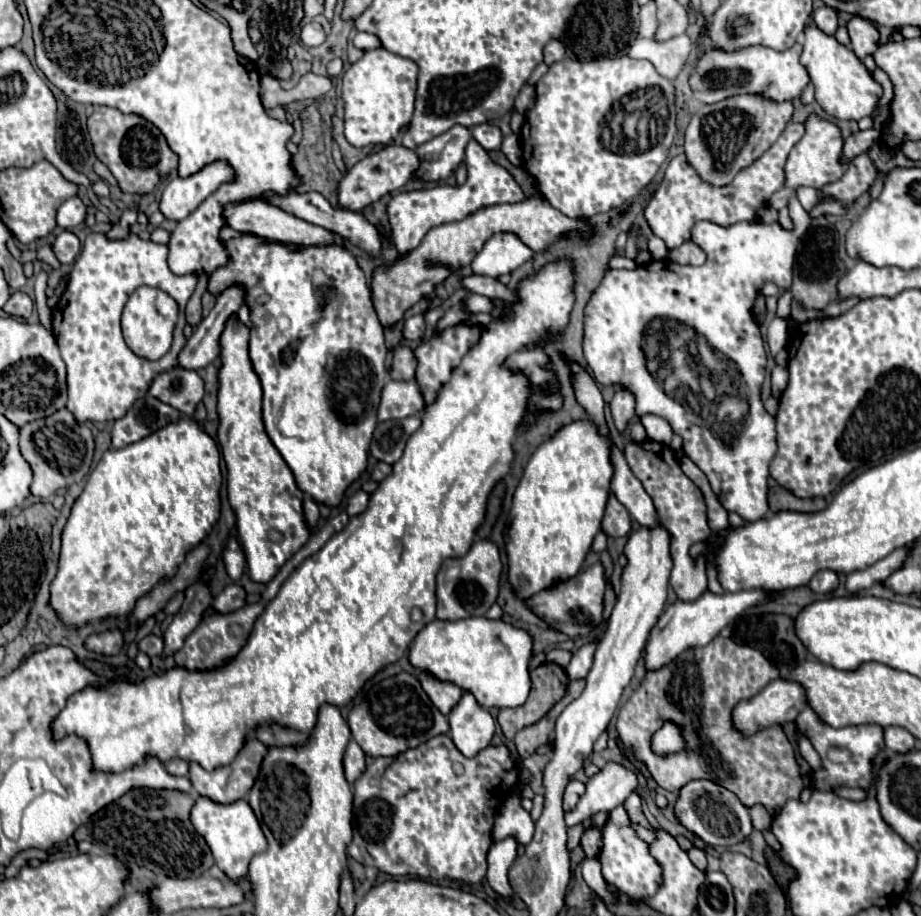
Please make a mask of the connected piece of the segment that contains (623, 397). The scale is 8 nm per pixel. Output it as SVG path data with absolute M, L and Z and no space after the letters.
M623 389L623 391L615 393L609 407L611 407L611 419L613 419L615 429L619 433L625 431L625 427L629 425L629 421L635 415L635 397L627 389Z

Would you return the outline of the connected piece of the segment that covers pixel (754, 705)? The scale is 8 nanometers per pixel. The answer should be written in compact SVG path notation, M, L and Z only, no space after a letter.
M775 679L763 691L759 691L759 695L755 695L755 699L739 701L731 711L731 723L733 723L735 731L739 731L741 735L755 735L755 731L763 731L763 727L773 727L775 723L783 725L783 723L795 721L795 717L799 715L801 709L805 709L805 705L807 705L805 693L799 683Z

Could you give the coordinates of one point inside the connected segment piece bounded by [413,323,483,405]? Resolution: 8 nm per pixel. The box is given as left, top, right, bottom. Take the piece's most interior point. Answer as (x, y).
(436, 358)

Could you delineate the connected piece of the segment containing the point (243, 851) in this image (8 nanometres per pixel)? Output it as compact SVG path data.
M199 797L195 807L191 809L191 823L195 829L205 837L217 867L229 877L229 879L243 879L247 875L247 865L251 857L259 851L267 851L267 839L259 827L259 821L255 819L255 813L251 811L249 803L245 799L231 803L231 805L217 805L207 797Z

